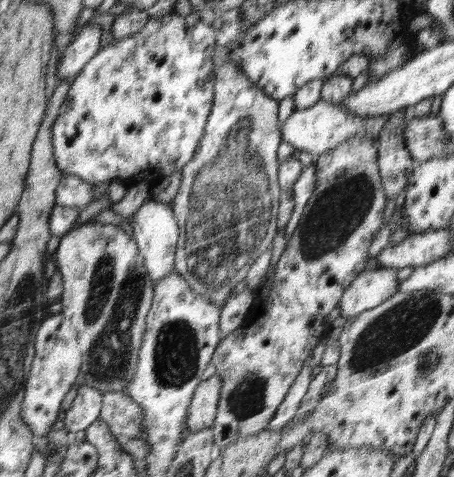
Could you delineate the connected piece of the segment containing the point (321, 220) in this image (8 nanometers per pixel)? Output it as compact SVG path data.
M357 135L337 148L315 157L315 188L294 233L287 240L286 247L276 262L271 292L265 301L266 319L262 321L258 317L254 323L250 323L248 316L240 327L221 341L213 357L215 374L222 380L216 416L211 426L216 450L226 449L240 437L257 436L265 431L276 409L282 405L288 389L298 377L302 365L320 341L330 311L340 301L340 295L346 287L364 269L368 261L368 248L384 221L382 215L387 203L378 159L376 143L365 135Z

